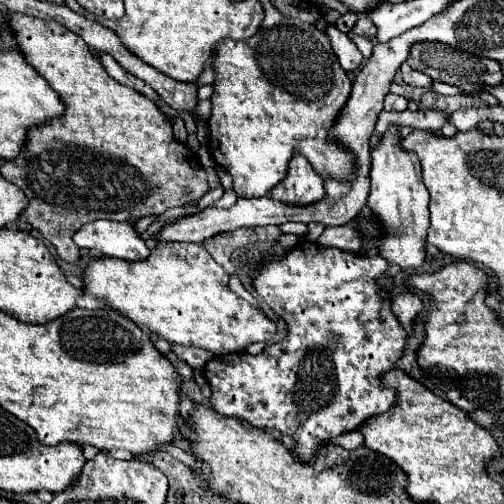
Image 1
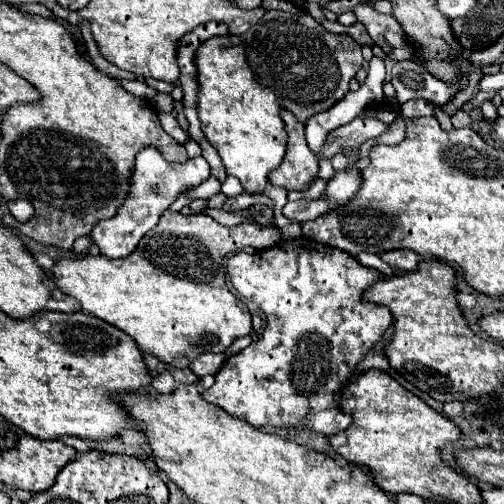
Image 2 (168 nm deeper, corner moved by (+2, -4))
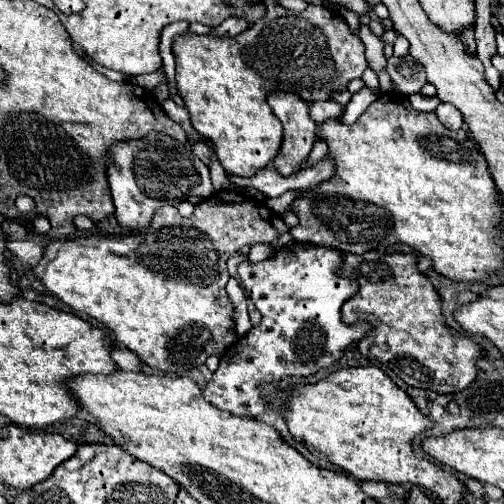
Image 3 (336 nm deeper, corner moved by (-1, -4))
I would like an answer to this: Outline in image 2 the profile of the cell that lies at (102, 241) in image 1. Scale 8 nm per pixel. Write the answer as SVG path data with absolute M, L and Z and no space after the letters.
M148 146L144 150L138 152L136 162L134 162L134 172L130 174L130 188L126 194L124 204L118 208L116 216L102 220L94 226L92 230L92 240L94 244L100 248L100 252L104 256L110 258L120 258L120 256L128 256L136 244L140 242L140 238L158 224L160 214L188 188L196 188L200 186L204 180L210 178L210 166L202 156L196 158L188 158L184 164L172 164L168 160L164 160L162 152L154 146Z

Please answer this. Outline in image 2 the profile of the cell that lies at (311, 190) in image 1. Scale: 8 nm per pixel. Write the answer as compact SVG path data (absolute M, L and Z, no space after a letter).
M282 110L280 116L286 124L288 146L286 146L286 156L282 164L270 172L268 180L274 186L300 192L306 188L308 182L316 180L318 160L306 142L304 122L298 122L298 118L290 110Z

